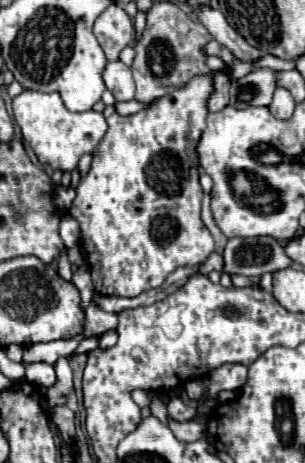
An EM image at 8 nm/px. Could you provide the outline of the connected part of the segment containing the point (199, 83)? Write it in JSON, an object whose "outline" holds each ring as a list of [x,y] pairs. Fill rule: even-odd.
{"outline":[[[196,75],[186,85],[156,99],[150,107],[136,115],[108,117],[108,133],[104,135],[88,175],[76,187],[76,199],[68,211],[80,225],[80,245],[86,253],[92,283],[98,295],[136,297],[142,291],[160,287],[178,267],[194,267],[204,263],[214,251],[210,231],[200,219],[204,191],[198,179],[198,141],[206,129],[208,99],[214,95],[214,75]]]}

